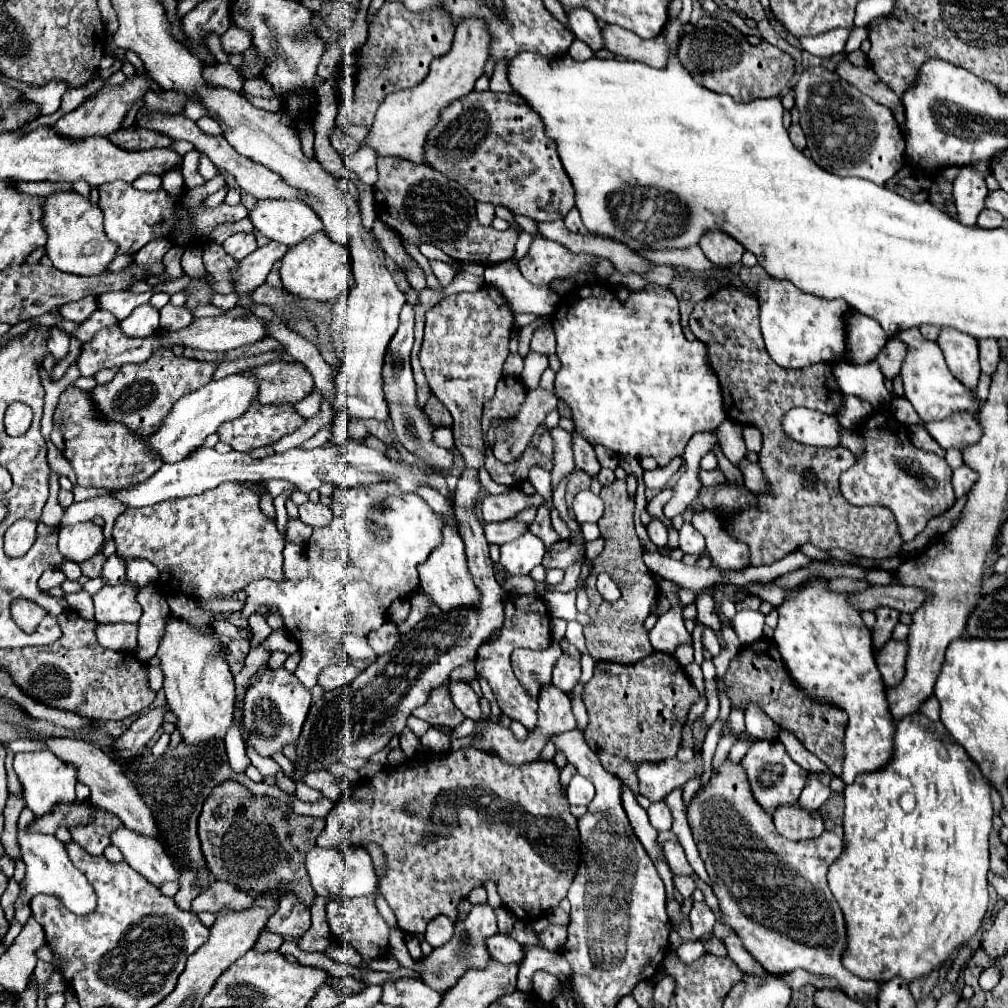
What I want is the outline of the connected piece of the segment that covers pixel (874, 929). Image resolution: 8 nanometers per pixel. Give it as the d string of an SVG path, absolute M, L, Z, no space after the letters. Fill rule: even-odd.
M912 714L906 716L902 720L896 720L896 734L894 734L894 752L892 752L892 760L874 772L866 772L866 774L858 774L852 786L844 788L844 854L840 856L840 860L836 864L832 864L832 868L828 870L828 884L830 890L834 894L834 898L838 900L842 912L844 912L844 920L848 924L848 952L844 952L844 966L860 976L860 978L872 978L876 982L880 980L890 980L894 976L902 976L906 980L914 980L920 978L928 972L932 972L934 968L938 968L940 964L944 964L948 960L948 956L962 946L964 942L968 942L976 930L982 924L982 918L986 914L988 908L988 884L986 884L986 874L988 874L988 836L992 830L992 798L990 798L990 782L988 778L982 774L980 766L968 756L968 752L964 752L964 748L960 748L960 744L954 744L952 740L948 740L946 728L942 726L942 722L928 722L922 724L920 722L920 714ZM904 792L912 792L908 798L900 798Z

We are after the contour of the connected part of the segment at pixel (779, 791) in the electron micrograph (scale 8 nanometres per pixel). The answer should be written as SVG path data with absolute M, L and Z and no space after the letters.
M758 740L754 742L746 756L742 758L742 768L748 776L750 782L750 790L756 798L756 802L760 804L760 808L768 814L774 814L782 804L794 804L802 792L802 788L806 786L808 774L806 770L802 770L784 750L784 744L778 740L766 742L766 740Z

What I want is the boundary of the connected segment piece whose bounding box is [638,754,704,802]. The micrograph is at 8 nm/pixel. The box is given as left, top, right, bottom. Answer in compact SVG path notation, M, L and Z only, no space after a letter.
M694 754L694 758L688 762L680 762L678 758L672 758L672 760L642 764L638 768L640 794L656 802L662 800L666 794L670 794L674 788L684 786L690 778L702 774L704 774L702 754Z

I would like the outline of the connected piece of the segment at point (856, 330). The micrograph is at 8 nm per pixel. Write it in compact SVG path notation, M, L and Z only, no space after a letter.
M852 312L848 318L848 336L846 336L846 358L852 364L868 364L882 346L886 344L888 336L872 320L870 316L864 316L860 312Z

